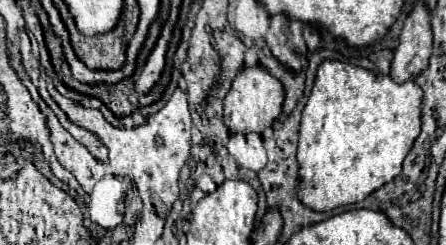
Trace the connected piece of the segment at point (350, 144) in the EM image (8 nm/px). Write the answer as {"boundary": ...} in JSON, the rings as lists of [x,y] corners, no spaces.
{"boundary":[[[331,60],[323,62],[317,70],[315,86],[305,104],[299,126],[299,202],[315,212],[329,212],[339,206],[361,202],[371,192],[379,190],[379,186],[399,176],[403,160],[421,130],[421,96],[421,88],[413,80],[395,84],[391,76],[369,72],[359,66]]]}

